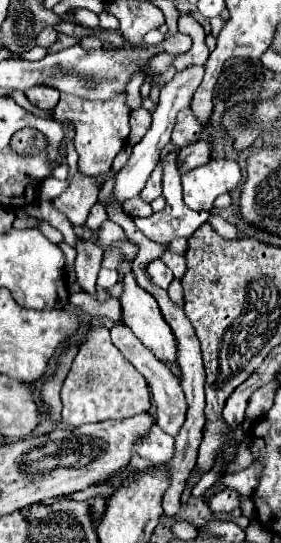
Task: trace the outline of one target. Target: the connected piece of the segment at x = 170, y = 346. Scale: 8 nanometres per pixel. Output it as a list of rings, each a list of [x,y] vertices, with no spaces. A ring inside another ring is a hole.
[[[129,272],[125,278],[125,288],[121,294],[121,310],[123,310],[123,322],[133,330],[133,334],[153,352],[153,356],[163,364],[177,364],[177,340],[173,330],[169,330],[169,324],[165,322],[161,310],[157,310],[157,302],[153,302],[151,294],[145,294]]]

